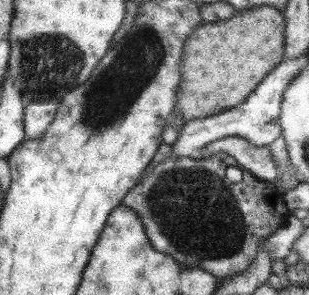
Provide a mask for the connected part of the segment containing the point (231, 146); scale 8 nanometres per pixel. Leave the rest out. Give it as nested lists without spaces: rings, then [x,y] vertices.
[[[226,136],[206,144],[202,150],[202,158],[219,153],[232,156],[236,160],[237,167],[260,181],[271,184],[278,176],[276,164],[268,147],[252,147],[242,138]]]

